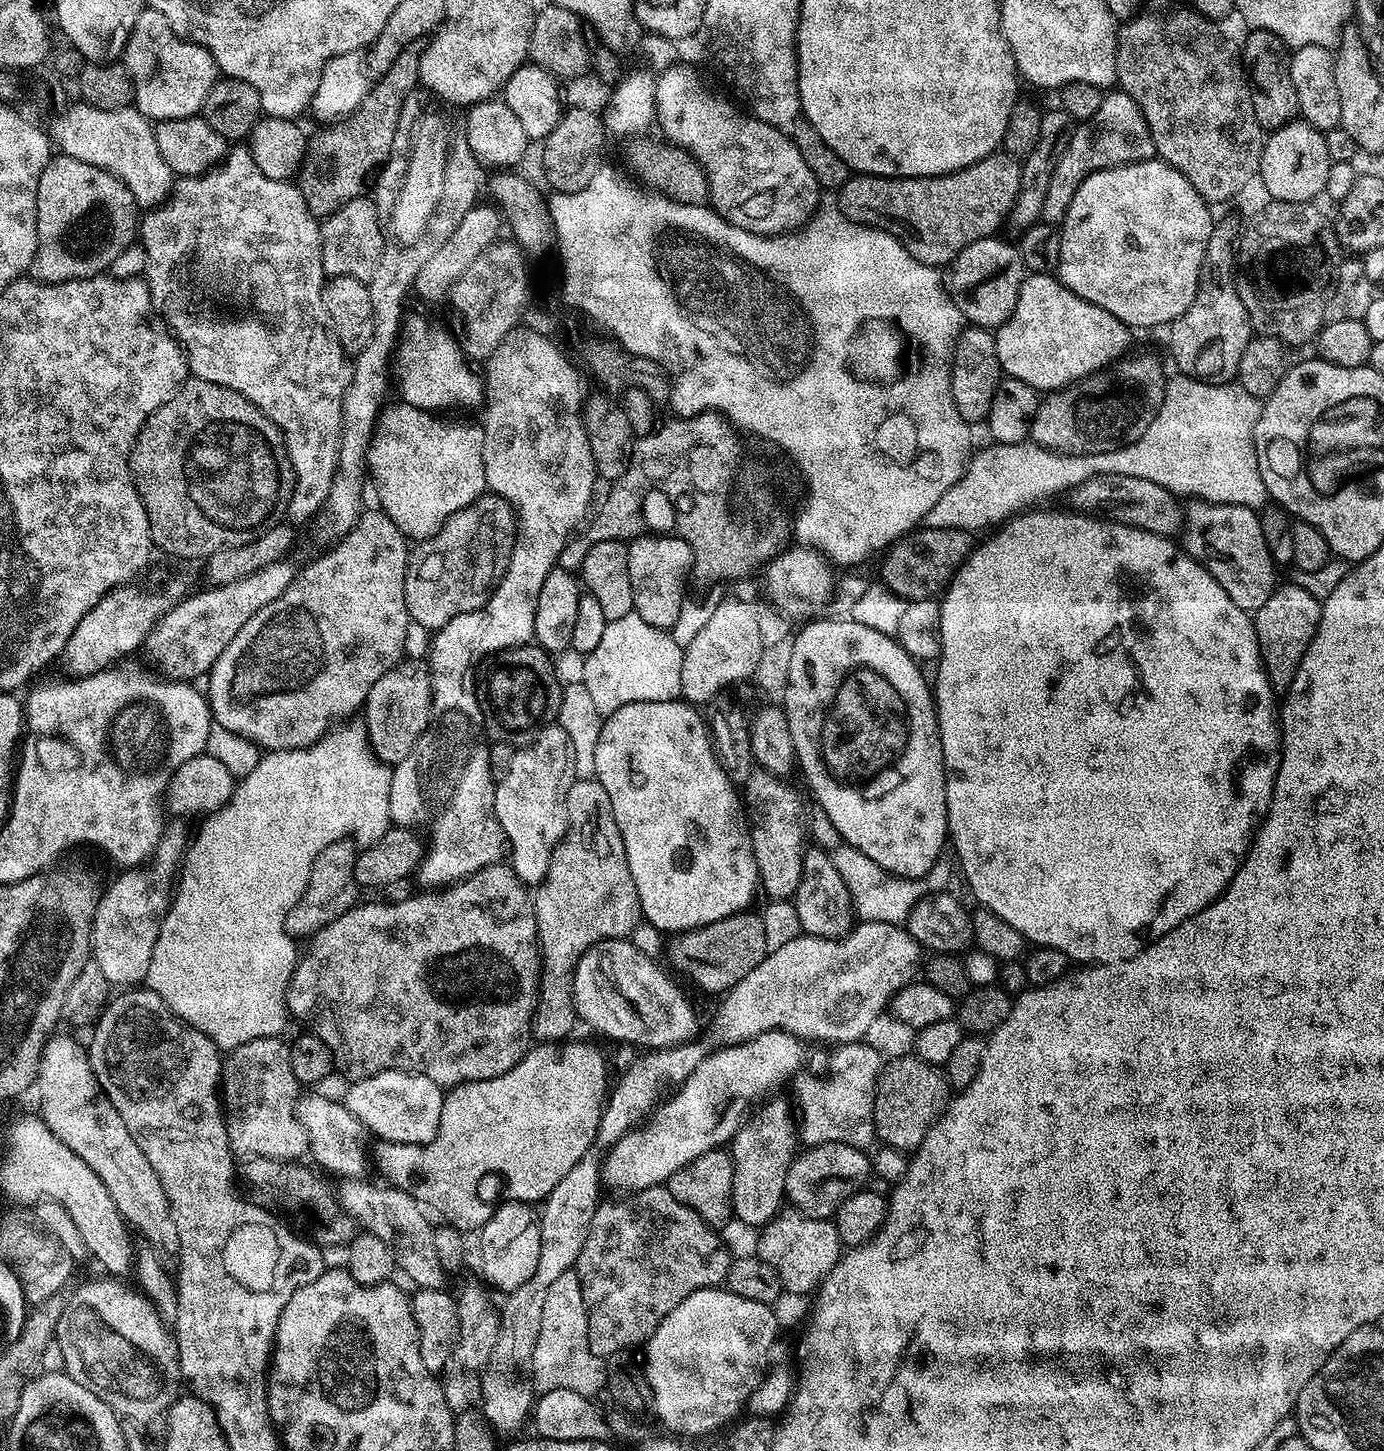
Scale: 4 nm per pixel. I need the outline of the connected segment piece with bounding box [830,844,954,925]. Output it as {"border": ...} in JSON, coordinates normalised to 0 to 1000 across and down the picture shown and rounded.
{"border":[[[606,582],[607,584],[600,586],[603,598],[611,609],[612,615],[615,618],[616,629],[622,635],[634,635],[651,637],[655,635],[660,624],[668,618],[675,615],[683,614],[686,610],[689,594],[687,591],[680,590],[676,593],[669,603],[663,606],[652,606],[637,600],[633,594],[629,593],[626,589],[623,589],[618,584]]]}

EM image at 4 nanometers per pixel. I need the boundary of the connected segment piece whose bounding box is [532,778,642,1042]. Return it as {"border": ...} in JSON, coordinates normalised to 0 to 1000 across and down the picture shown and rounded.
{"border":[[[418,536],[409,547],[409,558],[410,571],[399,587],[399,593],[395,604],[395,611],[399,611],[400,616],[410,623],[455,623],[457,626],[392,626],[392,624],[387,626],[387,646],[392,658],[390,690],[384,705],[384,713],[390,718],[405,718],[414,713],[413,708],[418,706],[418,701],[413,687],[413,680],[415,669],[418,666],[419,659],[436,648],[449,648],[456,646],[457,642],[464,636],[462,625],[457,624],[460,623],[461,613],[455,602],[455,594],[452,591],[452,583],[449,580],[447,567],[444,567],[444,555],[441,555],[441,547],[435,544],[435,542],[430,536],[426,538]]]}

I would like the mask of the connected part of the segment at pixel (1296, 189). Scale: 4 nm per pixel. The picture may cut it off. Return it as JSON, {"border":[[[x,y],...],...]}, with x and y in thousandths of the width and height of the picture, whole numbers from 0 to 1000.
{"border":[[[937,81],[915,92],[909,124],[910,126],[913,126],[913,130],[919,138],[944,141],[950,139],[950,135],[957,135],[958,122],[961,121],[962,113],[957,92],[954,91],[948,85],[944,85],[941,81]]]}

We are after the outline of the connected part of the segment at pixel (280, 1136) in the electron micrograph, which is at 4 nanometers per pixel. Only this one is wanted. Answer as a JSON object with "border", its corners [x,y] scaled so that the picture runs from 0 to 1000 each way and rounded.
{"border":[[[202,714],[188,715],[184,718],[178,718],[164,726],[163,733],[160,736],[160,764],[163,767],[162,773],[165,777],[166,790],[171,797],[189,797],[216,800],[219,797],[217,796],[223,793],[223,780],[214,770],[215,745],[210,735],[209,720],[204,717]]]}

